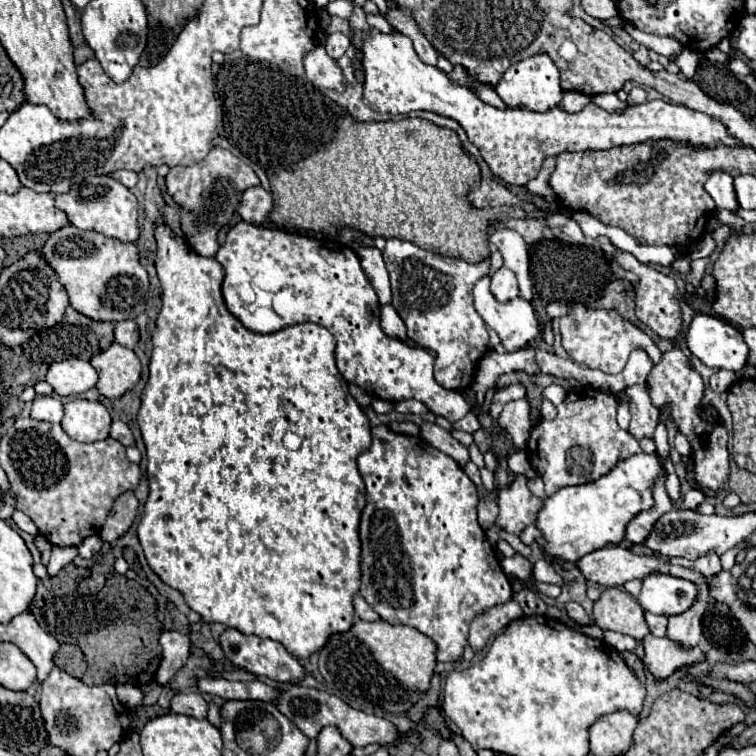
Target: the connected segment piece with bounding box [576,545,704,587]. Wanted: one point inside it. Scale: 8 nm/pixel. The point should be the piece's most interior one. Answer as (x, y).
(612, 566)

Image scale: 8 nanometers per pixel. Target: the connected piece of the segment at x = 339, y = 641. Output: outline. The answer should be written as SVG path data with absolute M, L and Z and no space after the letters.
M354 621L354 625L344 633L330 635L328 643L318 651L318 671L330 687L348 689L352 695L362 697L374 705L380 705L388 713L404 715L408 707L412 707L422 693L430 687L430 679L434 675L436 665L436 645L430 637L406 625L390 625L388 621Z

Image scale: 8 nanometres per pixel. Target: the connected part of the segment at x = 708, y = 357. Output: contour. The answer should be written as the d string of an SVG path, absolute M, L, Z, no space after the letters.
M694 315L686 331L686 345L694 357L714 369L740 371L748 359L742 333L726 319L712 315Z

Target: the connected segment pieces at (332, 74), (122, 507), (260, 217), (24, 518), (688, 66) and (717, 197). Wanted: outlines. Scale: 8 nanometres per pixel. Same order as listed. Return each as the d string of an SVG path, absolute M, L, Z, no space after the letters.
M318 45L308 57L304 57L306 77L316 89L332 89L342 93L346 89L346 79L336 59L332 59L322 45Z
M134 491L122 493L112 505L112 511L100 529L100 537L104 541L114 541L114 539L122 537L134 523L136 511L138 511L138 499L136 499Z
M248 187L240 197L238 215L246 223L262 223L272 211L272 195L262 187Z
M16 511L16 513L12 515L12 521L14 521L14 525L16 525L20 531L26 531L26 533L30 533L30 535L38 535L38 529L36 529L34 521L32 521L28 515L24 515L22 511Z
M684 48L682 53L676 58L675 62L686 79L693 79L698 66L698 60L701 55L702 54L698 53L698 51Z
M714 171L704 189L708 191L708 195L714 199L716 207L718 209L728 209L728 211L734 211L738 207L738 201L736 201L736 195L734 195L734 185L732 185L732 177L728 173L722 173L722 171Z

